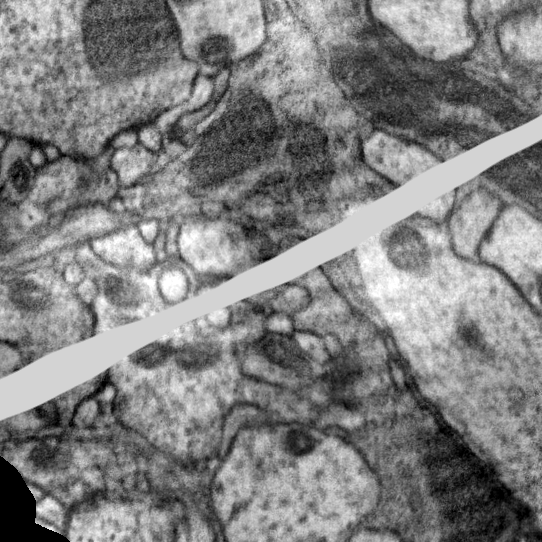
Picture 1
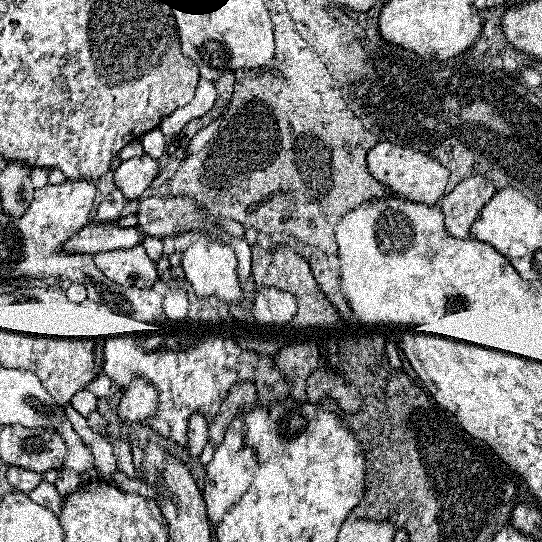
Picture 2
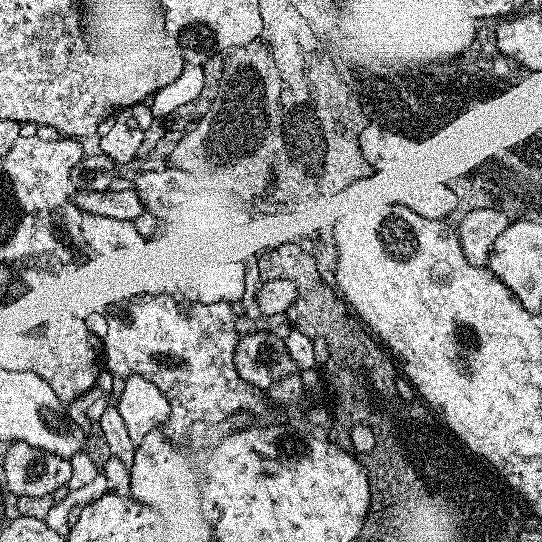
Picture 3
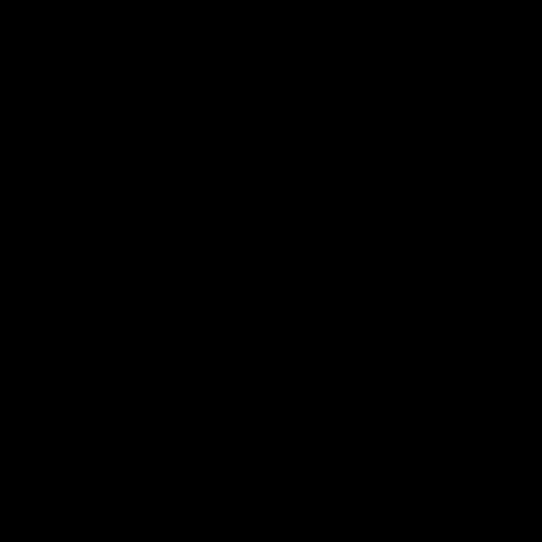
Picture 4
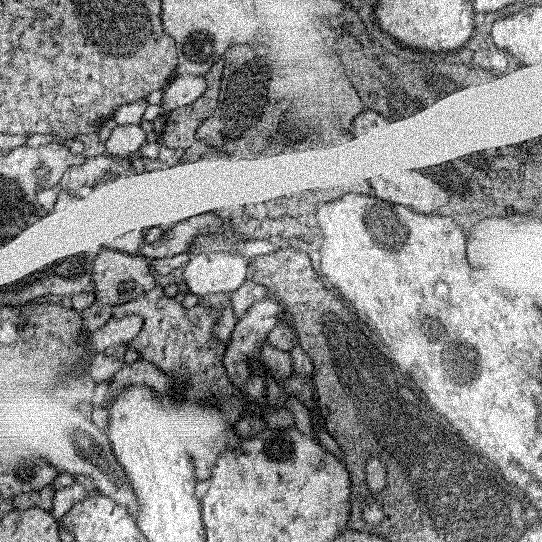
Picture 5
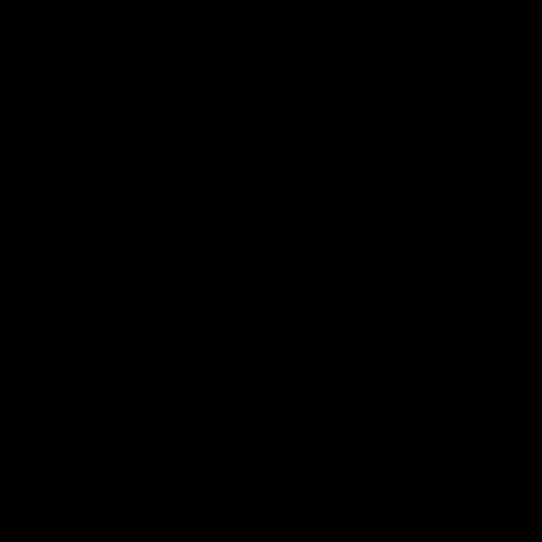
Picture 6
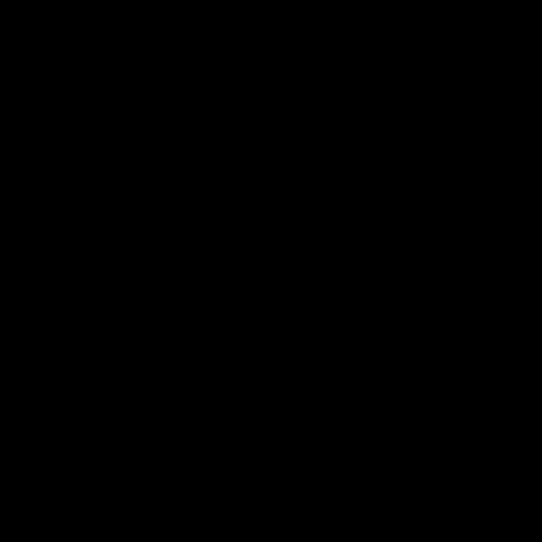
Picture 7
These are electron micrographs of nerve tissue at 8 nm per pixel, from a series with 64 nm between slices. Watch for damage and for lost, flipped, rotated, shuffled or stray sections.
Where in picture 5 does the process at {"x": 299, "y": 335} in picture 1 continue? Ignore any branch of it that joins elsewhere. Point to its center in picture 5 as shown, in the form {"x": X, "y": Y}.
{"x": 283, "y": 337}

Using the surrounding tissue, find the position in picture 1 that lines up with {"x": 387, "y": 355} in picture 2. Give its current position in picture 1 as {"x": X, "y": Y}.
{"x": 394, "y": 384}

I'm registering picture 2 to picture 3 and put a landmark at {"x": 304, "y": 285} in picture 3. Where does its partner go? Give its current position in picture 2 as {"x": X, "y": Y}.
{"x": 297, "y": 294}

